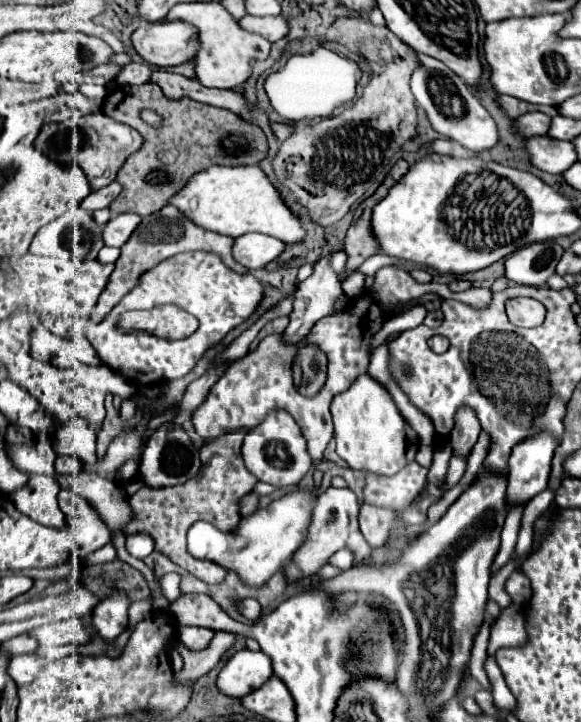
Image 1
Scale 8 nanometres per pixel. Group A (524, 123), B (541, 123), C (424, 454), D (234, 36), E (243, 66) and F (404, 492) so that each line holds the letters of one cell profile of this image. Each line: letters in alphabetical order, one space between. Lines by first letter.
A B
C
D E
F

